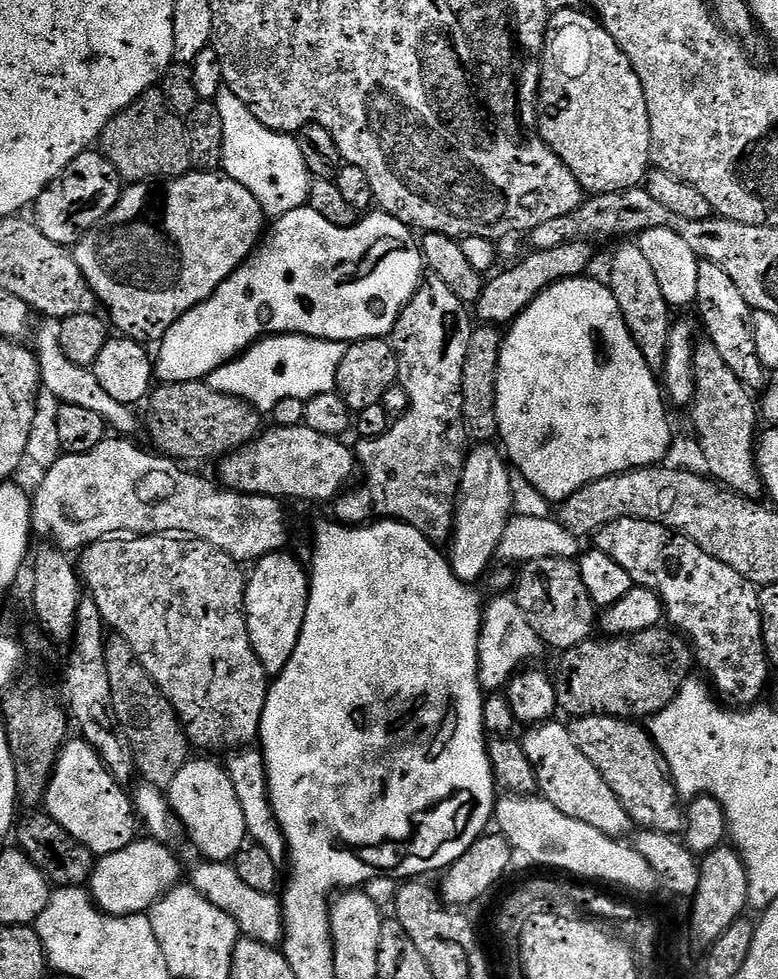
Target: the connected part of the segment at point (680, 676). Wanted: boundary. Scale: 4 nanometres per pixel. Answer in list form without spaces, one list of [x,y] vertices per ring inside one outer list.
[[[657,626],[650,630],[642,630],[636,634],[629,636],[614,636],[596,640],[597,638],[589,638],[581,642],[578,646],[567,649],[563,653],[564,656],[560,660],[560,665],[554,671],[554,683],[556,685],[556,702],[561,713],[569,712],[569,717],[579,718],[581,716],[613,716],[619,720],[631,720],[633,722],[643,721],[645,718],[651,717],[653,712],[660,712],[666,706],[670,706],[670,702],[678,694],[678,690],[690,678],[688,672],[694,668],[694,653],[691,644],[680,635],[679,632],[668,626]]]

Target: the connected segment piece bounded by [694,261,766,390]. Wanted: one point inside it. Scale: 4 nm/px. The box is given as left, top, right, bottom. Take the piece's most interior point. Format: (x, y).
(728, 319)

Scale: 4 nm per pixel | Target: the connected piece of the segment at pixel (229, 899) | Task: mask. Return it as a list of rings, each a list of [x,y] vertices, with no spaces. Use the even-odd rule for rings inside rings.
[[[200,862],[192,872],[190,884],[205,896],[214,906],[230,914],[247,939],[263,944],[279,945],[284,939],[284,917],[282,904],[273,894],[262,894],[250,890],[242,878],[238,878],[235,867],[228,862]]]

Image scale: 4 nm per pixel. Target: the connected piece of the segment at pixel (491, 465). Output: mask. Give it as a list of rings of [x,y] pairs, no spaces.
[[[480,442],[469,451],[462,470],[460,491],[456,494],[456,519],[450,537],[450,545],[452,544],[450,563],[452,573],[464,584],[475,585],[476,579],[484,571],[485,573],[489,571],[488,563],[491,562],[492,556],[494,560],[497,555],[505,526],[514,512],[513,473],[510,471],[509,461],[502,455],[499,447],[496,447],[497,449],[492,447],[496,446]]]

